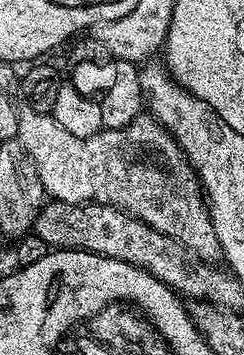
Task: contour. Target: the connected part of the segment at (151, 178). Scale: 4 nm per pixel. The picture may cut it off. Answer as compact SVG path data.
M22 106L18 108L18 134L16 139L24 146L24 150L28 150L32 162L36 162L36 174L40 174L40 182L44 186L46 195L50 200L59 200L65 204L107 204L108 206L116 206L130 216L136 217L140 222L152 226L152 230L160 230L160 234L168 234L168 238L176 238L188 251L194 253L198 259L207 262L214 262L219 259L220 247L218 245L218 238L212 224L212 218L210 217L209 203L203 193L202 184L198 181L198 173L195 172L194 167L188 162L188 158L183 154L181 146L174 141L174 135L155 116L143 114L137 116L132 122L128 122L128 126L123 128L103 127L102 131L97 132L95 136L77 136L61 128L54 120L53 115L37 112Z

